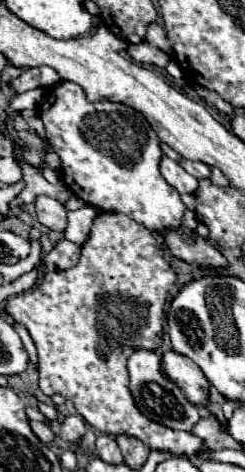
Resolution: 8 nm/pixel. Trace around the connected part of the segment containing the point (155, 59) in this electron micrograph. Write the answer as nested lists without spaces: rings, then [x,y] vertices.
[[[143,41],[137,45],[127,45],[127,53],[137,61],[137,63],[149,63],[149,65],[157,65],[157,67],[167,67],[169,61],[173,61],[173,57],[165,51],[161,51],[159,47]]]

